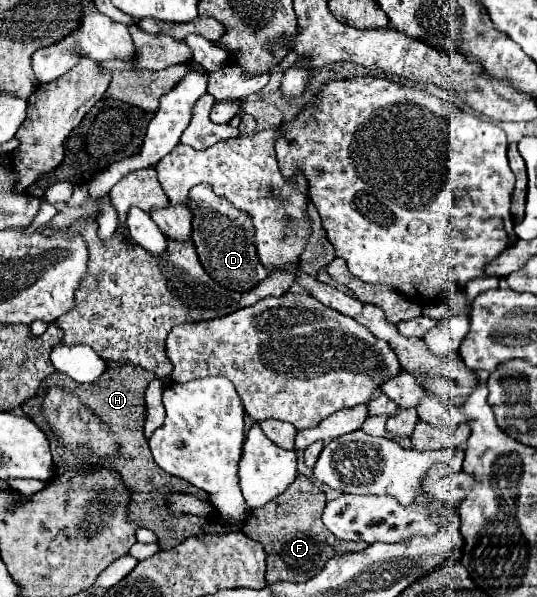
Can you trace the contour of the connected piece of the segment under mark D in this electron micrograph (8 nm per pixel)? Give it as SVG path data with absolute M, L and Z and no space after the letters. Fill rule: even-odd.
M197 184L189 192L189 204L193 212L193 232L191 240L197 248L199 260L205 268L205 272L217 280L221 286L235 290L235 292L247 292L257 282L265 280L269 276L269 270L261 264L257 250L255 250L255 228L251 222L251 216L247 212L237 210L231 202L217 196L209 184Z

